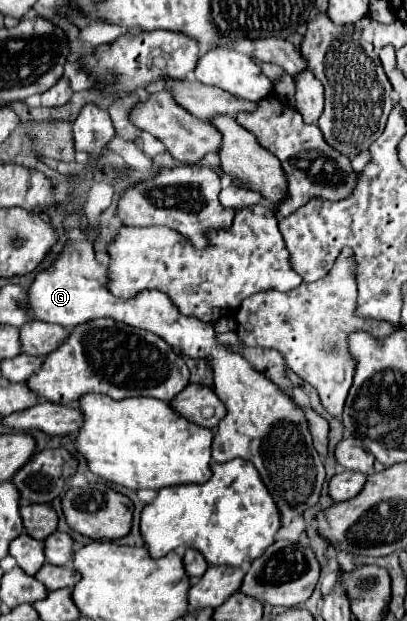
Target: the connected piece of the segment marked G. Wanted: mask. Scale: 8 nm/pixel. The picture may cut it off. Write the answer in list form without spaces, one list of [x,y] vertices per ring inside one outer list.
[[[66,216],[64,226],[72,244],[64,248],[62,256],[48,270],[40,272],[26,290],[32,316],[42,322],[62,324],[68,330],[96,318],[112,318],[140,330],[150,330],[180,354],[192,360],[208,362],[214,376],[214,392],[226,406],[226,416],[220,420],[212,442],[212,460],[250,460],[280,508],[282,526],[288,526],[296,514],[302,514],[306,508],[314,506],[324,484],[324,464],[316,450],[312,450],[310,426],[304,410],[244,356],[220,344],[212,324],[194,316],[184,316],[168,294],[160,290],[142,290],[132,298],[114,296],[108,290],[108,268],[96,262],[94,248],[82,232],[82,218]]]

